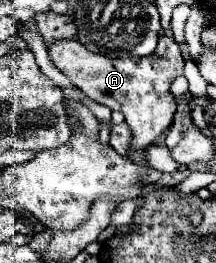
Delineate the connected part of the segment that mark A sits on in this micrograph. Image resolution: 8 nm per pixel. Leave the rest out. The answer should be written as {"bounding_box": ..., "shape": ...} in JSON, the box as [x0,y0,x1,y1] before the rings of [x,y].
{"bounding_box":[48,35,184,167],"shape":[[[166,35],[160,37],[156,51],[152,55],[141,57],[135,63],[131,63],[128,58],[108,59],[102,55],[94,55],[86,51],[84,45],[76,39],[50,43],[48,55],[54,61],[54,65],[86,97],[94,99],[100,105],[106,105],[112,111],[120,111],[126,117],[126,123],[132,131],[128,159],[132,159],[134,163],[144,163],[144,167],[148,167],[150,163],[144,157],[144,151],[170,129],[176,115],[176,101],[170,93],[170,83],[174,77],[182,75],[184,57],[174,38]]]}

